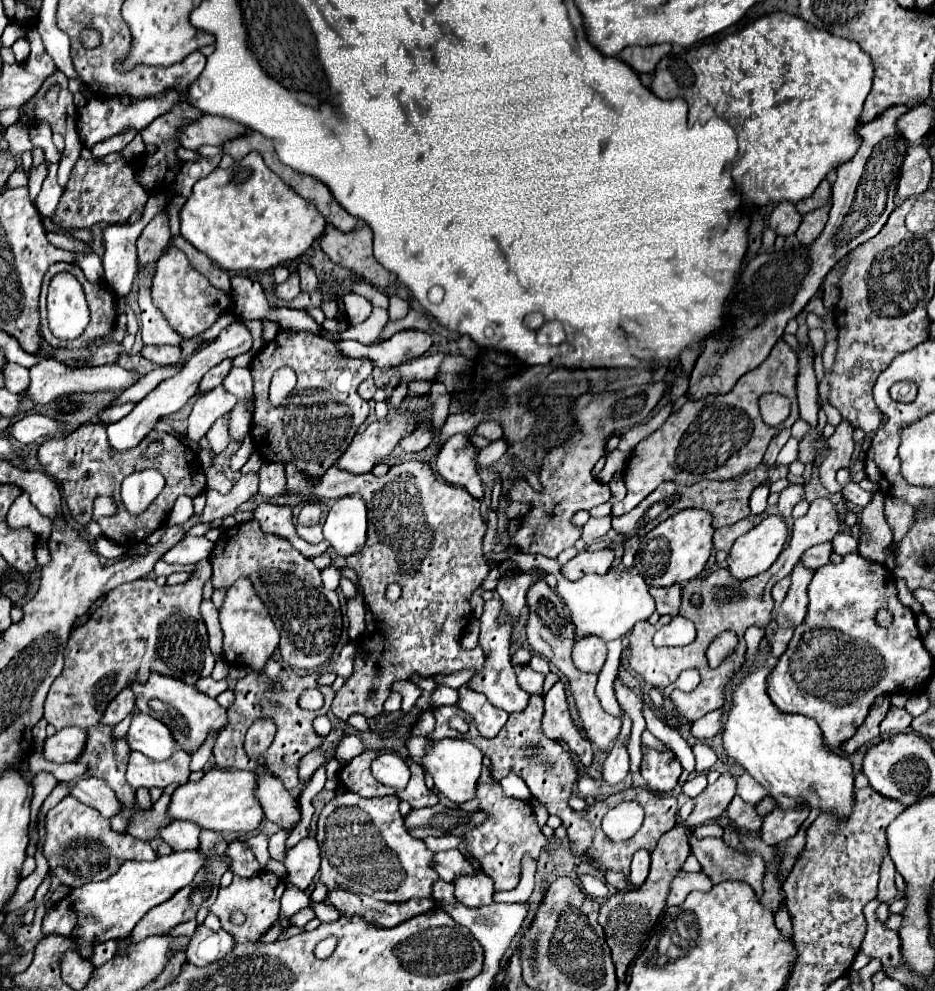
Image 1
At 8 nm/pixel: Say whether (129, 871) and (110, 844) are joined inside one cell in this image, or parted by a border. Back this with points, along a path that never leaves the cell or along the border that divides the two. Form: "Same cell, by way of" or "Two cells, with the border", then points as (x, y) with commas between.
Two cells, with the border (72, 890), (91, 883), (91, 881), (102, 881), (109, 878), (117, 873), (119, 867), (126, 860), (151, 862), (158, 856)

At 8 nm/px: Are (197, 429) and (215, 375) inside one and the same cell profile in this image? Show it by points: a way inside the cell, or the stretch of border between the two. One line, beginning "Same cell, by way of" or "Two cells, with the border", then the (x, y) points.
Two cells, with the border (197, 395), (201, 395), (201, 393), (206, 393), (207, 391), (212, 391), (213, 389), (215, 389), (215, 387), (222, 385)

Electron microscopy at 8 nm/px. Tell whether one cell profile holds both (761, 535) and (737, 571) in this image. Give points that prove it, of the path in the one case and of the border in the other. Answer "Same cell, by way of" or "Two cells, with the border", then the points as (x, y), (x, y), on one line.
Same cell, by way of (750, 550)

